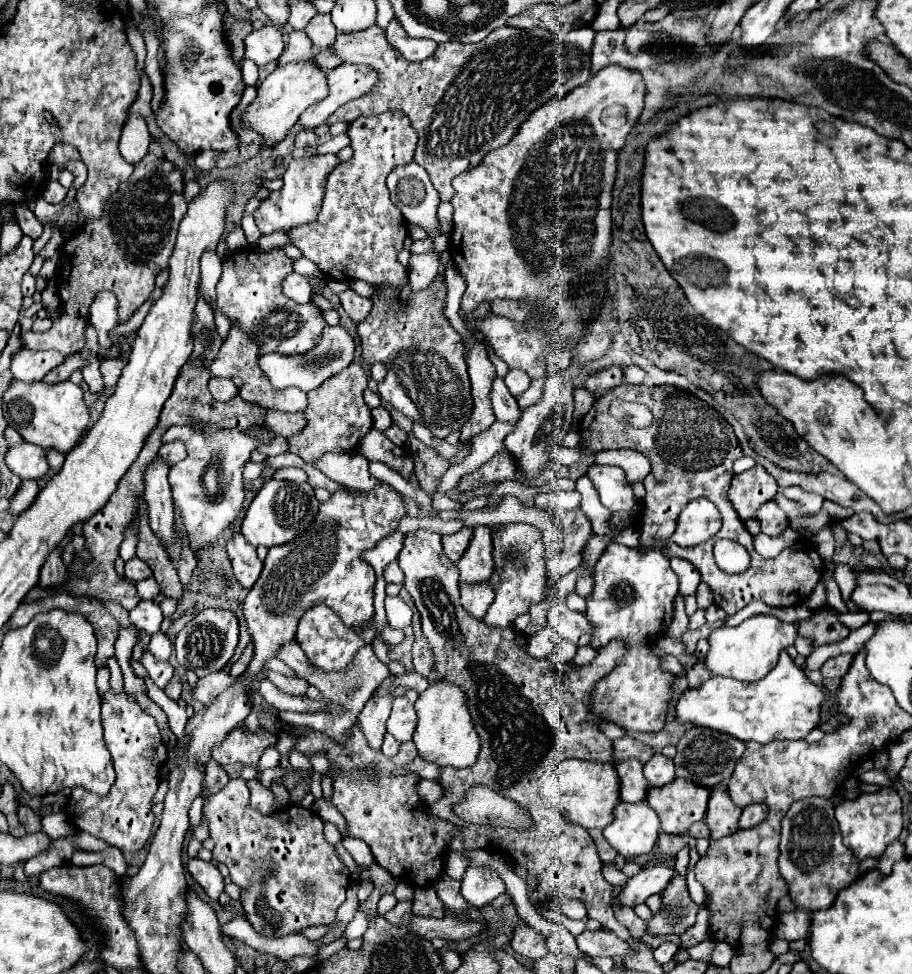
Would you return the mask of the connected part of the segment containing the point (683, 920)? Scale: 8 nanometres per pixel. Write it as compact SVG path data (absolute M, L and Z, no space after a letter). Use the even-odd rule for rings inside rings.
M675 875L661 891L663 907L647 921L647 933L667 937L681 935L695 925L699 905L693 903L687 891L687 875Z

